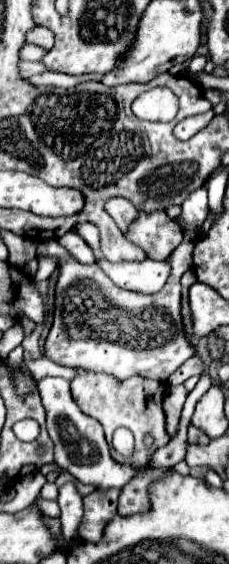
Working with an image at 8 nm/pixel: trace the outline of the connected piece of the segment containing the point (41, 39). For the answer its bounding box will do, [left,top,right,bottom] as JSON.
[27,26,53,50]

